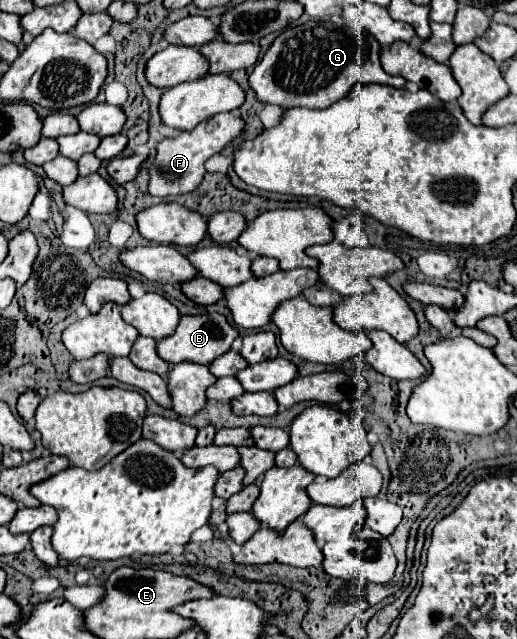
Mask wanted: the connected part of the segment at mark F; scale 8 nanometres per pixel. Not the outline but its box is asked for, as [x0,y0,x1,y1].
[148,112,244,196]

